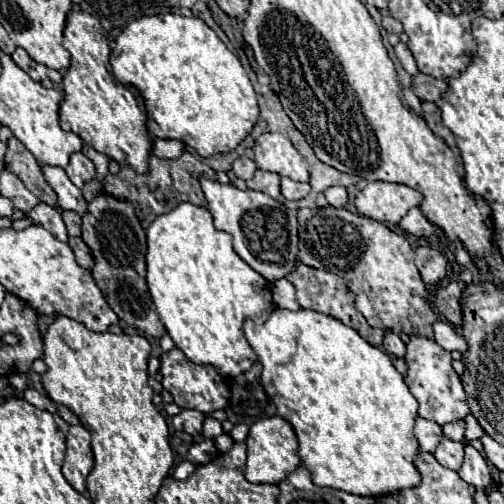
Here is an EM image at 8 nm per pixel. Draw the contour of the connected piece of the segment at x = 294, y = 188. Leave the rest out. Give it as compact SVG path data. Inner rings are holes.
M281 178L281 194L283 194L287 200L301 200L301 198L305 198L309 192L311 192L311 186L309 186L309 184L295 182L295 180L291 180L291 178Z

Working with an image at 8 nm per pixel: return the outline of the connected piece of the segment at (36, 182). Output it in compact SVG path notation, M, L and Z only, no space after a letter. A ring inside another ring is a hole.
M11 138L7 144L5 166L9 172L19 176L19 180L25 184L25 188L31 190L41 202L45 202L53 208L57 206L57 194L45 182L45 178L41 174L41 166L37 164L33 154L17 138Z

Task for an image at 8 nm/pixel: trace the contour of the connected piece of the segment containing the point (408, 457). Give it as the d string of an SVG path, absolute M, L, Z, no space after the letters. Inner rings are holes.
M275 308L273 314L267 318L267 322L263 324L255 324L251 318L245 318L243 322L243 332L251 344L251 348L257 352L259 356L259 362L263 366L263 372L261 372L261 384L267 392L267 396L273 400L275 408L277 408L277 414L281 418L285 418L293 430L295 430L295 436L297 436L297 442L299 442L299 456L305 464L305 468L311 472L313 476L313 482L317 486L329 486L329 488L335 488L335 490L345 490L345 492L351 492L351 494L359 494L359 496L379 496L379 494L393 494L393 492L401 492L405 488L413 488L419 484L419 472L417 468L413 466L413 458L417 456L419 452L419 442L413 434L413 426L415 426L415 418L417 418L417 400L411 396L403 376L395 370L395 366L391 364L389 356L377 348L377 346L371 346L367 340L363 340L353 328L345 326L341 320L337 318L329 318L327 314L321 314L321 312L315 312L315 310L297 310L297 312L291 312L291 310L283 310L283 308Z

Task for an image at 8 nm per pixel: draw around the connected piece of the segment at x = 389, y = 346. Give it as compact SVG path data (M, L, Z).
M387 330L387 334L385 334L385 338L383 338L383 344L381 344L381 348L387 352L387 354L393 354L393 356L405 356L405 344L401 342L401 338L397 336L397 334L393 334L393 332L389 332Z

